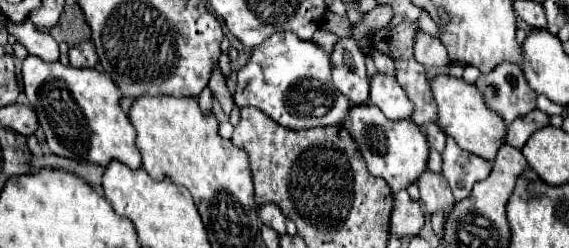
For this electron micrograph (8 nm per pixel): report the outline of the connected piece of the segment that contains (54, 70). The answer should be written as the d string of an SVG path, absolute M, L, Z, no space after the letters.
M29 55L23 61L23 91L31 103L31 107L37 111L41 129L45 131L47 145L51 153L69 157L79 163L93 163L107 167L111 161L119 161L127 165L129 169L139 169L143 159L141 151L135 145L135 129L129 121L129 117L121 109L121 91L117 85L111 81L107 73L99 73L97 69L75 69L71 65L61 65L57 63L47 63L41 61L35 55Z

